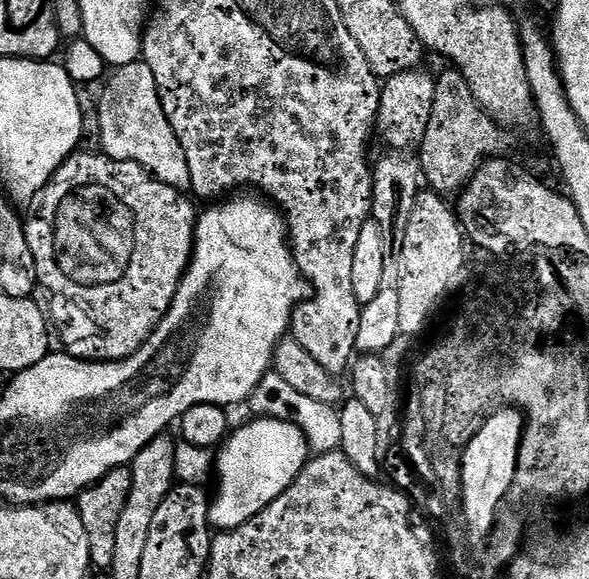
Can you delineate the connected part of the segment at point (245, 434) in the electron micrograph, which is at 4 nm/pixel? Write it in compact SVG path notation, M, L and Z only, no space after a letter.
M273 417L251 419L248 425L232 432L222 442L214 458L214 476L219 476L215 497L209 501L212 526L219 531L230 531L249 523L273 499L277 499L297 479L309 460L306 435L297 426Z

